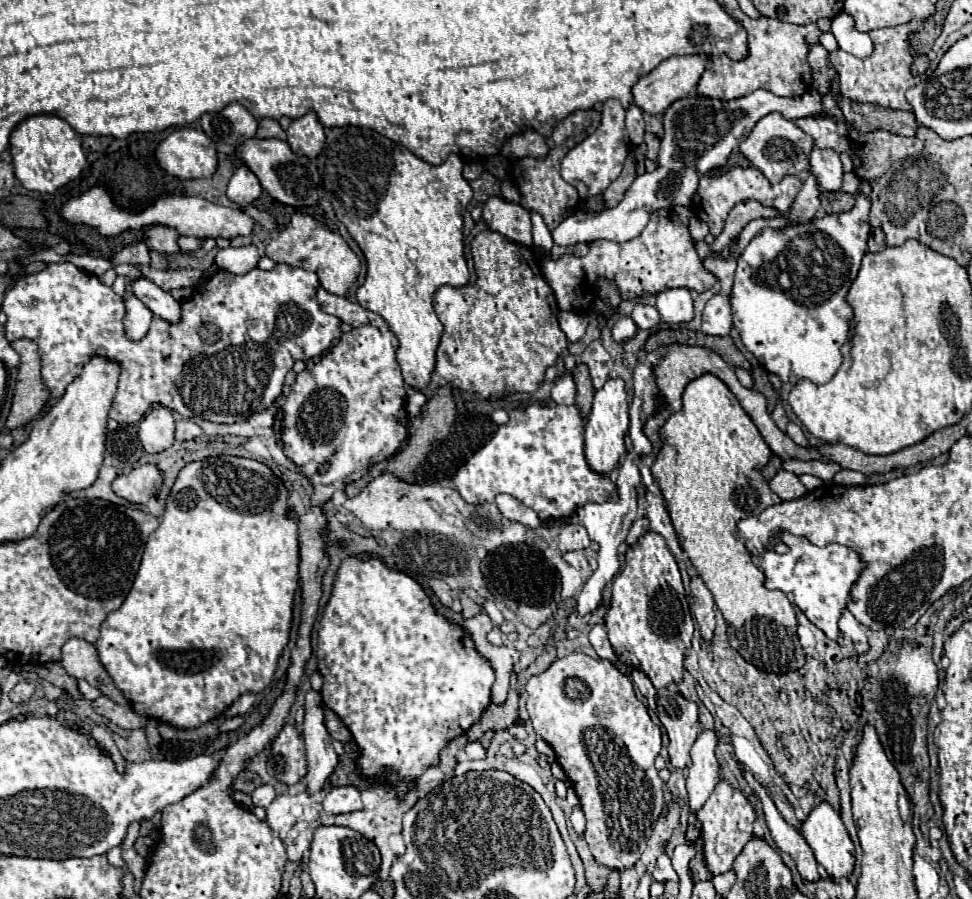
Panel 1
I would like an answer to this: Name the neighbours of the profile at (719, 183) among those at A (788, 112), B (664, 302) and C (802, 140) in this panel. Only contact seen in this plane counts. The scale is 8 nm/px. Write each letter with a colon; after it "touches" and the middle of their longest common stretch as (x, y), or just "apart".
A: touches (696, 187)
B: apart
C: touches (768, 179)

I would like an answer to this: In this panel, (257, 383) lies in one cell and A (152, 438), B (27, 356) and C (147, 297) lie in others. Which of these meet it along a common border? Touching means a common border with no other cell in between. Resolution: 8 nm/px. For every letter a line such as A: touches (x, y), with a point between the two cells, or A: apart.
A: touches (149, 409)
B: touches (40, 360)
C: touches (170, 321)

